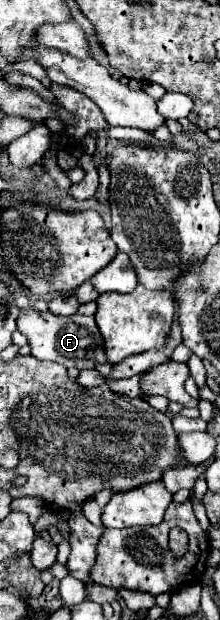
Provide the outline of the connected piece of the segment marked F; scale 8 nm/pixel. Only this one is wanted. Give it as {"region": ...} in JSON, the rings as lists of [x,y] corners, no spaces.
{"region":[[[22,312],[18,316],[18,330],[26,334],[28,344],[32,348],[32,356],[38,360],[52,360],[58,364],[64,364],[66,368],[78,368],[78,370],[94,370],[98,364],[106,364],[106,350],[104,350],[104,338],[98,330],[98,324],[94,322],[94,316],[54,316],[52,312]]]}

